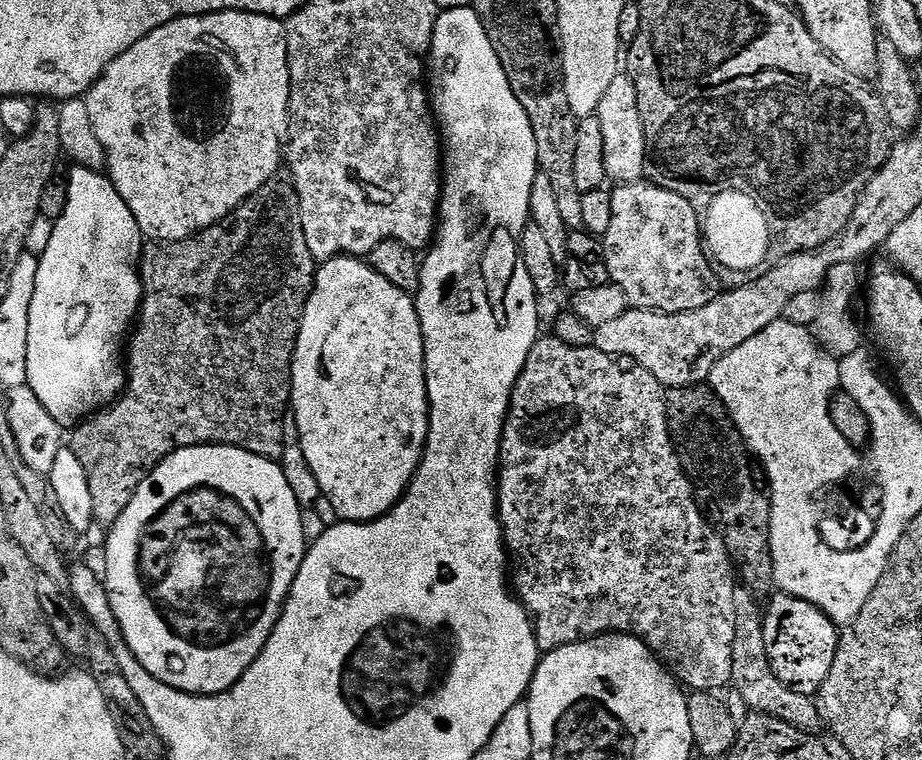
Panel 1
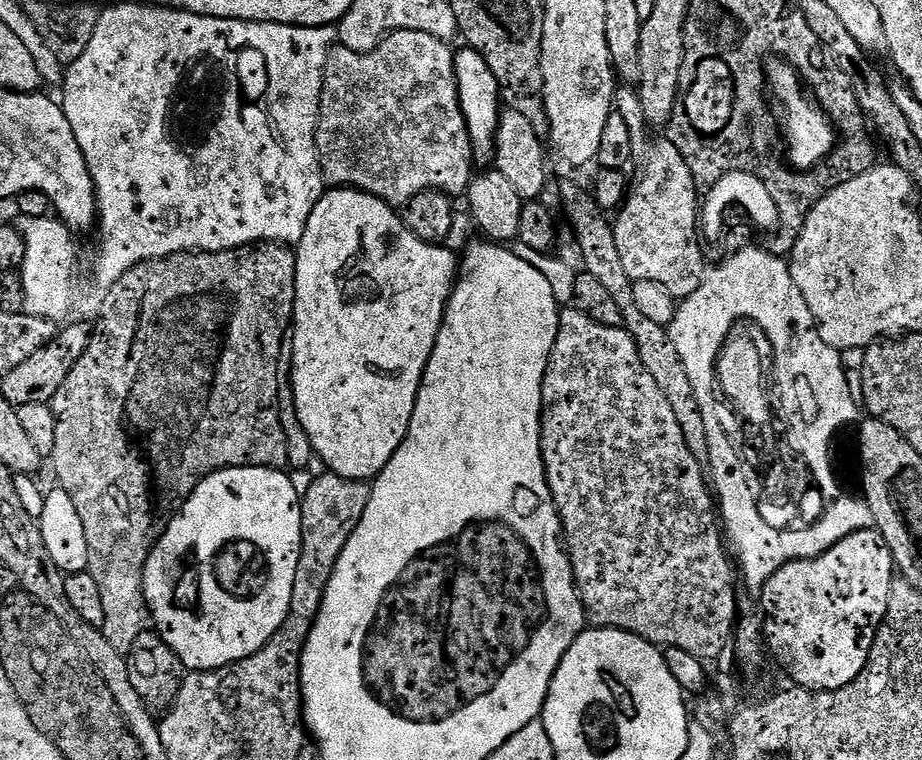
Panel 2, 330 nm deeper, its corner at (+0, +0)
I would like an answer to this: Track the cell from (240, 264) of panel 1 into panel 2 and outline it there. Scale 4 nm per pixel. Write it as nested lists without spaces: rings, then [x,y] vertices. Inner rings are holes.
[[[267,242],[247,244],[245,248],[231,248],[225,252],[176,252],[172,256],[164,256],[161,260],[148,260],[144,264],[134,266],[129,272],[122,274],[122,278],[118,278],[118,282],[114,282],[114,286],[110,286],[103,293],[103,296],[104,301],[100,304],[100,317],[94,320],[90,346],[86,346],[86,354],[82,354],[82,358],[78,358],[78,362],[74,362],[74,370],[70,370],[66,382],[62,382],[62,387],[59,388],[58,394],[54,394],[50,405],[54,418],[56,419],[56,426],[54,428],[55,444],[50,457],[50,463],[56,467],[56,476],[60,479],[57,480],[59,487],[64,488],[66,494],[70,494],[70,498],[74,502],[74,507],[78,509],[78,518],[82,518],[82,530],[86,530],[86,546],[88,547],[88,566],[86,571],[94,578],[94,582],[98,582],[98,591],[102,594],[102,606],[106,613],[106,622],[102,631],[106,642],[110,642],[110,646],[114,646],[114,650],[127,654],[134,646],[138,634],[149,631],[150,628],[150,613],[148,603],[144,597],[144,567],[154,550],[154,546],[160,541],[160,535],[168,529],[168,521],[176,517],[180,507],[188,499],[188,495],[207,476],[215,472],[221,472],[227,468],[278,468],[281,470],[288,468],[286,434],[282,430],[280,409],[277,408],[276,403],[278,402],[278,374],[282,371],[280,355],[283,352],[285,355],[286,337],[289,335],[290,325],[293,323],[296,310],[296,254],[289,245],[270,244]]]

